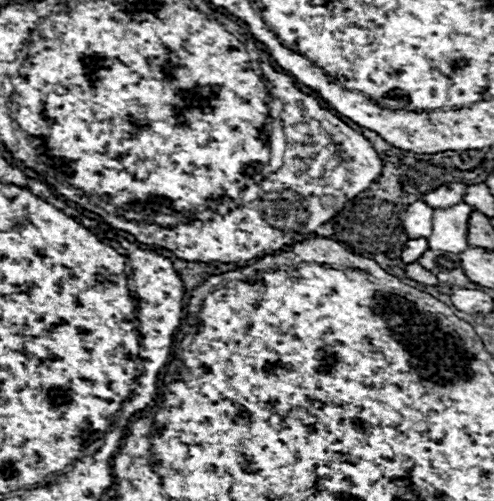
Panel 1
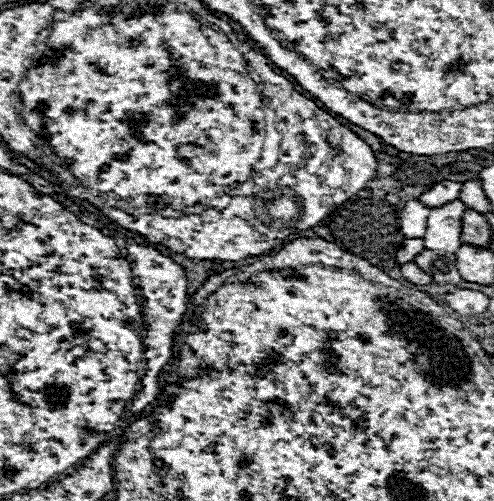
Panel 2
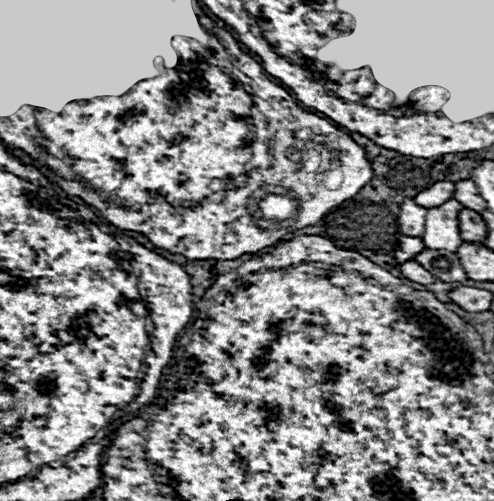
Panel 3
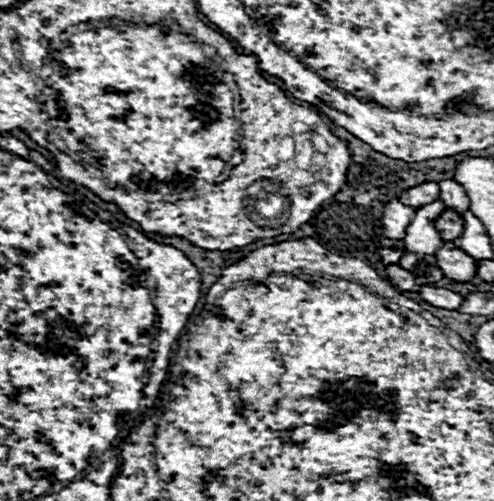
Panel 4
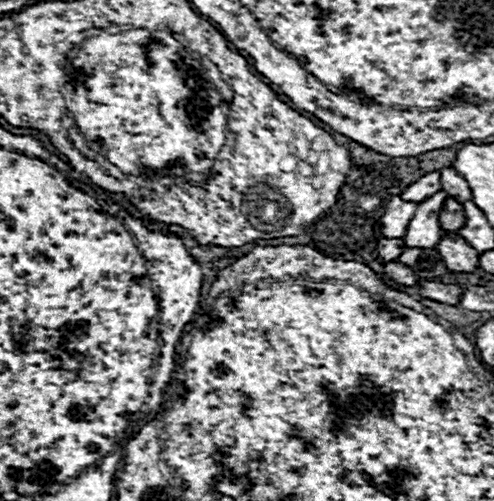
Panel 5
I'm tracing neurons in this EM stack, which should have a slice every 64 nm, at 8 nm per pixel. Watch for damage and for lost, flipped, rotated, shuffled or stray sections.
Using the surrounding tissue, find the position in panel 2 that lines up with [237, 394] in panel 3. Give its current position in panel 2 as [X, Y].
[242, 391]

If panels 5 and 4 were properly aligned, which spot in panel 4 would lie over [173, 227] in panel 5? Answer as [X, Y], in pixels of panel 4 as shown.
[171, 229]

